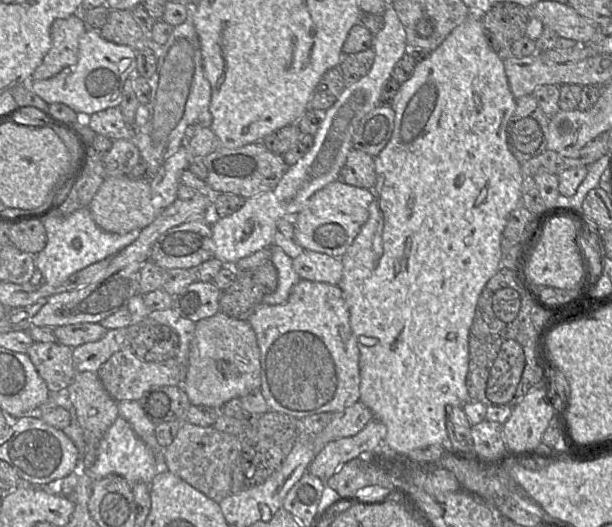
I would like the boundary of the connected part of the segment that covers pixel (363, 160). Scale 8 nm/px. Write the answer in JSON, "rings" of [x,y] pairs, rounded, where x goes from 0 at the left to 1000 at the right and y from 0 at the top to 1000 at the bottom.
{"rings":[[[577,281],[556,324],[554,342],[588,357],[608,357],[614,347],[611,298]]]}

